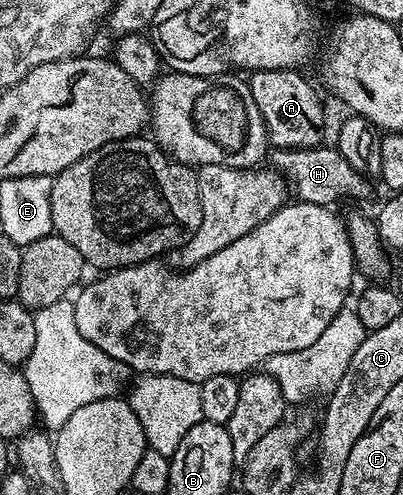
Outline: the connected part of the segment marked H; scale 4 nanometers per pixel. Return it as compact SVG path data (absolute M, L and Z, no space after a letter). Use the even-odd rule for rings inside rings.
M328 144L301 150L273 149L270 154L271 169L284 179L289 191L299 201L331 207L332 201L344 198L364 198L368 194L369 179L363 178L340 155L339 150Z

